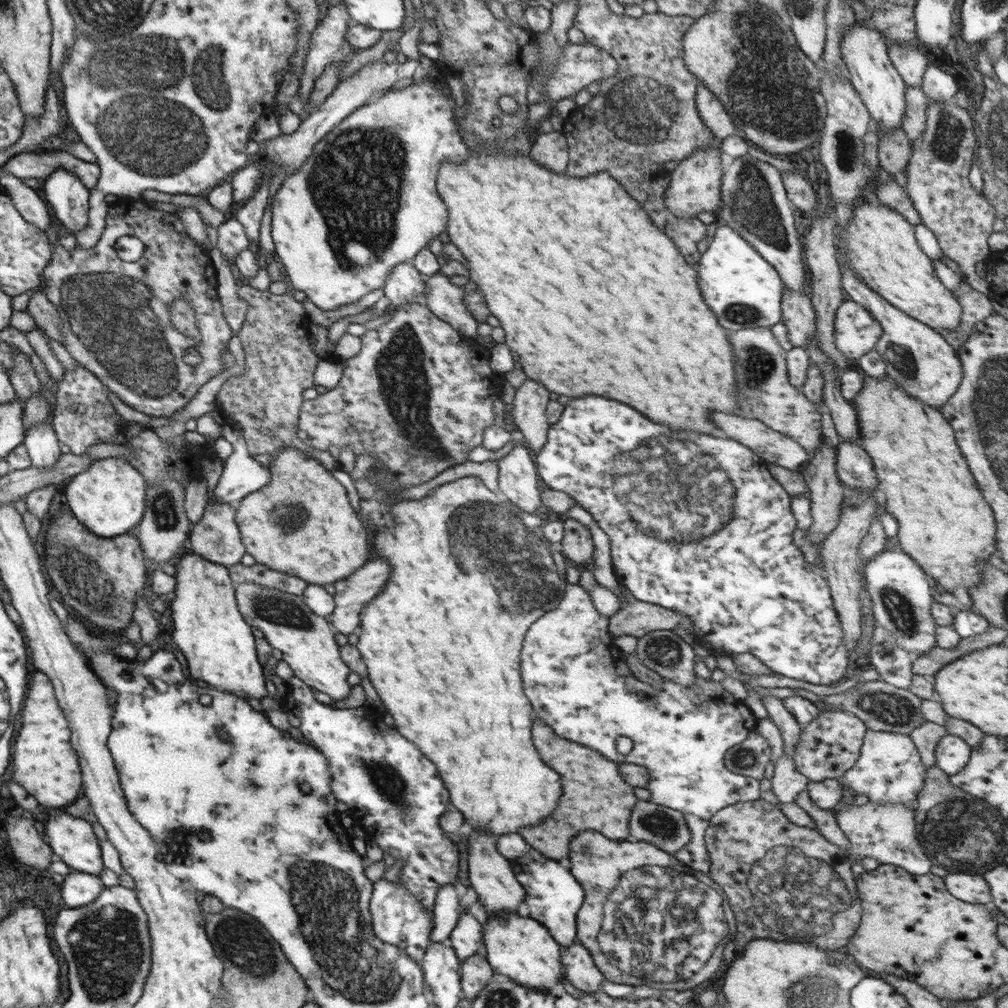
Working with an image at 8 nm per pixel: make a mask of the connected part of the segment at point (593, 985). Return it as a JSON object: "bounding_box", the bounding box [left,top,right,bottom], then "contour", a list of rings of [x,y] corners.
{"bounding_box":[561,942,605,994],"contour":[[[580,942],[562,948],[561,962],[565,978],[572,983],[574,988],[586,994],[596,994],[601,991],[600,986],[605,981],[605,977],[595,966],[590,951]]]}

